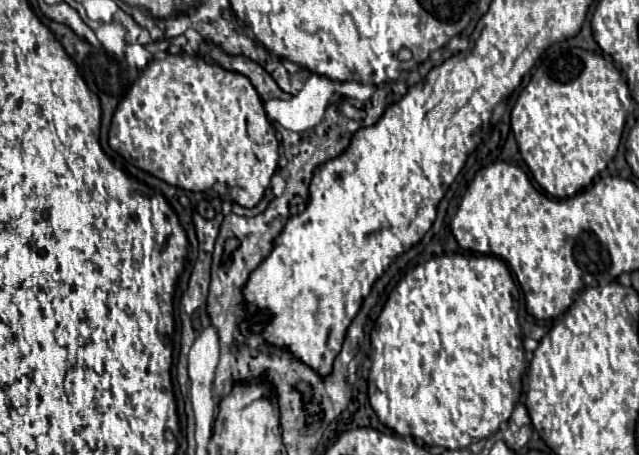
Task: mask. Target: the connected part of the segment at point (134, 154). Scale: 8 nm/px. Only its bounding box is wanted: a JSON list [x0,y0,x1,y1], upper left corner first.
[110,54,278,208]

